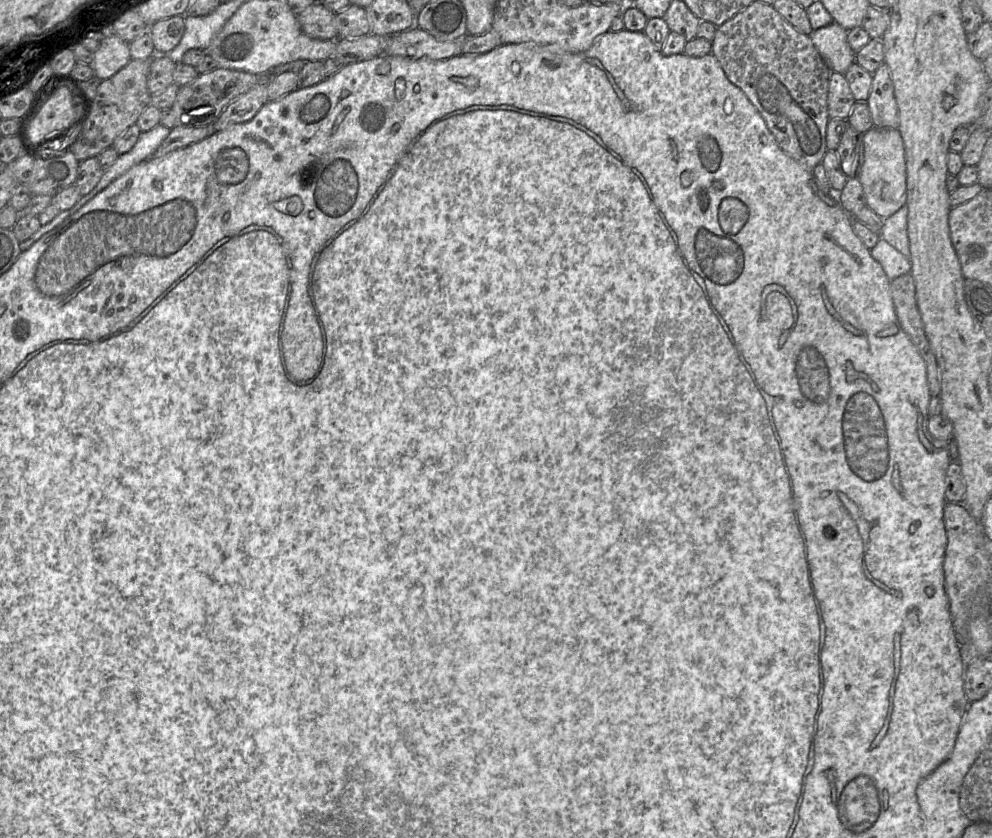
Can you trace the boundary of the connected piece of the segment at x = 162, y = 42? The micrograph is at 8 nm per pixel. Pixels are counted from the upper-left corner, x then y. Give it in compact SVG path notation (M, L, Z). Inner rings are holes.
M183 15L161 19L148 29L153 40L156 54L168 54L180 42L184 32L185 23Z

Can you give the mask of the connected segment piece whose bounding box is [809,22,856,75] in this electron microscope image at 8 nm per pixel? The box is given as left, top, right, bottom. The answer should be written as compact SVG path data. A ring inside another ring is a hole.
M836 22L813 30L809 35L832 72L845 74L855 62L856 53L848 44L848 31Z

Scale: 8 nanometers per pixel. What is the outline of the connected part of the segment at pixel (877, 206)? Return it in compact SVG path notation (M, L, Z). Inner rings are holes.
M872 127L863 134L863 154L864 162L858 179L866 197L866 206L886 219L907 201L905 148L899 130Z

